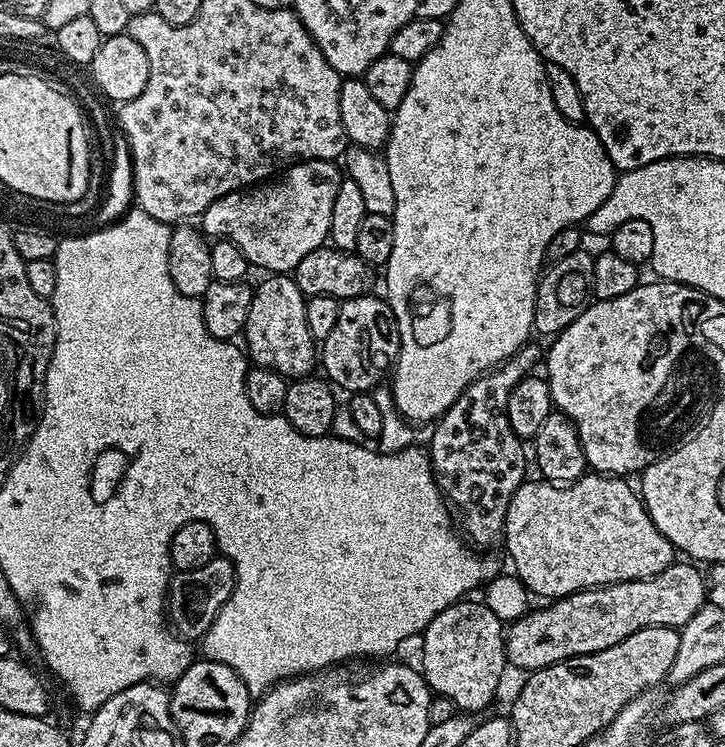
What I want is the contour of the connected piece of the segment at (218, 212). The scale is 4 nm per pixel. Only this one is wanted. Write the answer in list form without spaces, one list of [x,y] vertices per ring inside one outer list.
[[[301,160],[271,182],[261,182],[218,198],[206,211],[200,213],[198,227],[209,238],[232,240],[238,250],[246,254],[253,269],[265,268],[263,271],[268,274],[291,273],[298,262],[310,254],[310,250],[325,247],[330,230],[330,214],[334,211],[334,197],[338,194],[341,179],[342,168],[335,160]]]

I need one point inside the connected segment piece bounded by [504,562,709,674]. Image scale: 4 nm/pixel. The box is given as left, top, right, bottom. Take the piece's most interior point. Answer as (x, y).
(594, 619)

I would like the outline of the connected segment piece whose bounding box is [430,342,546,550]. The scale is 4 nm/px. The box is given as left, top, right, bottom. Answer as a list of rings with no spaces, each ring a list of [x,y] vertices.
[[[535,342],[522,345],[509,360],[503,360],[491,372],[485,372],[470,386],[466,386],[463,394],[445,410],[439,420],[435,421],[433,428],[436,429],[432,432],[432,448],[430,447],[432,475],[436,478],[437,489],[444,493],[444,498],[449,505],[453,509],[460,508],[460,516],[458,512],[459,527],[462,532],[462,527],[464,527],[463,535],[477,549],[492,550],[488,548],[501,543],[510,498],[514,498],[518,486],[525,483],[526,477],[529,475],[527,472],[528,468],[530,472],[530,460],[526,455],[525,445],[520,437],[514,434],[514,430],[510,426],[506,406],[510,406],[510,394],[514,390],[514,386],[518,386],[518,382],[523,376],[533,375],[537,371],[536,363],[539,360],[541,363],[545,356],[545,349],[543,347],[540,349]]]

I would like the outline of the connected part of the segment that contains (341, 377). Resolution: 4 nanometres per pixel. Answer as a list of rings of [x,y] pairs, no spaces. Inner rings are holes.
[[[369,294],[340,301],[338,323],[322,342],[323,375],[337,389],[345,388],[348,394],[371,393],[385,383],[399,355],[400,335],[387,299]]]

